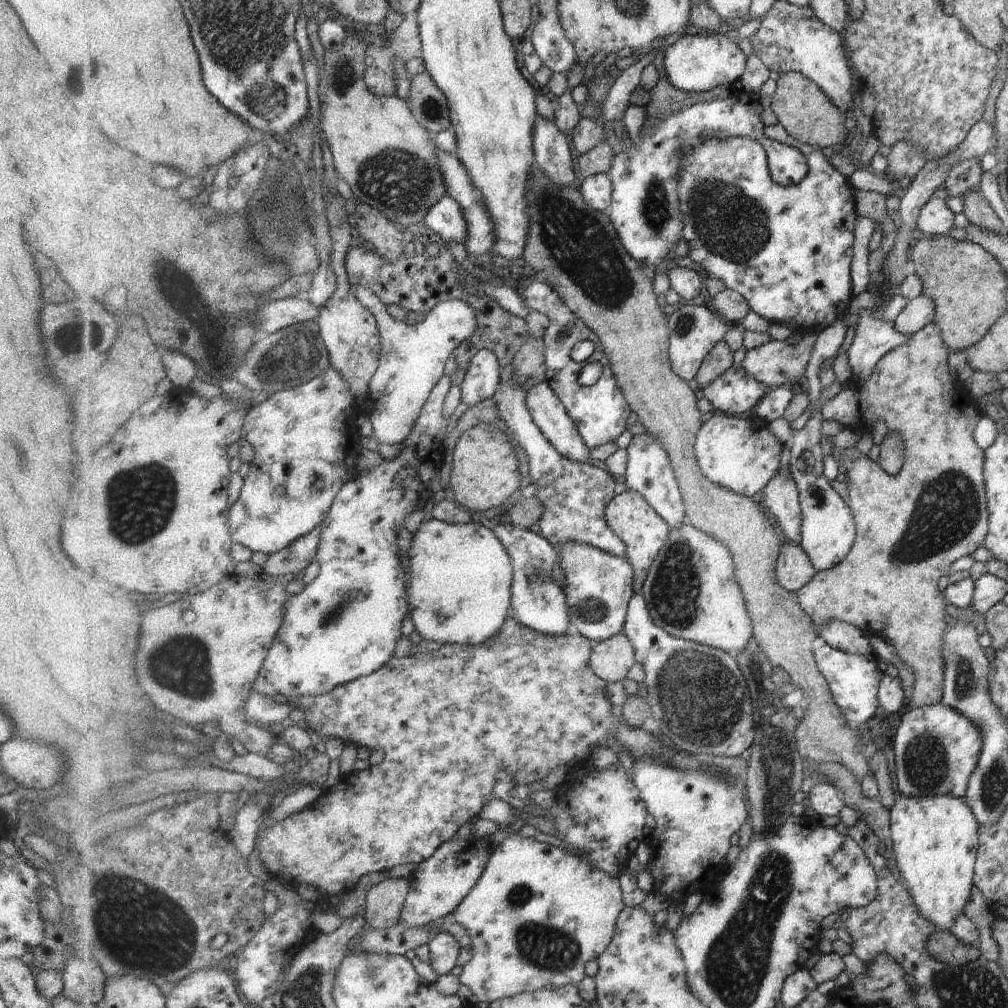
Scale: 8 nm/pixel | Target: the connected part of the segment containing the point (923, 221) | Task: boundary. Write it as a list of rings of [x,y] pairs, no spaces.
[[[930,198],[919,210],[919,216],[915,220],[915,227],[925,236],[947,235],[953,227],[955,214],[949,210],[944,201]]]

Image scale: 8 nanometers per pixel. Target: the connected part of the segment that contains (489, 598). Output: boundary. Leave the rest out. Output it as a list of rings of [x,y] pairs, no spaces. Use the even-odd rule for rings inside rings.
[[[437,518],[422,522],[413,538],[411,558],[415,564],[407,570],[405,586],[409,594],[408,604],[411,604],[410,617],[421,638],[441,645],[477,646],[501,632],[511,609],[514,570],[512,557],[494,530],[481,526],[475,519],[467,524],[449,524]]]

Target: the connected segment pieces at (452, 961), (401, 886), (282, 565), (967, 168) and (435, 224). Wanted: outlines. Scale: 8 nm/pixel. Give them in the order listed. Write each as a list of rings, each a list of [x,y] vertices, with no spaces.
[[[445,931],[437,934],[431,942],[430,966],[438,977],[451,974],[451,970],[458,966],[459,956],[461,955],[462,945],[455,936]]]
[[[386,879],[375,886],[366,897],[364,916],[368,928],[388,930],[396,926],[410,891],[412,884],[409,879]]]
[[[313,530],[311,534],[297,540],[292,546],[269,555],[264,565],[264,572],[271,576],[283,574],[299,574],[305,571],[317,558],[317,550],[321,544],[321,530]]]
[[[963,158],[949,168],[943,180],[948,197],[961,198],[965,192],[980,193],[979,184],[983,171],[979,161],[977,158]]]
[[[450,195],[441,198],[441,202],[431,208],[424,224],[449,243],[462,242],[464,244],[469,236],[469,224],[465,220],[465,210]]]

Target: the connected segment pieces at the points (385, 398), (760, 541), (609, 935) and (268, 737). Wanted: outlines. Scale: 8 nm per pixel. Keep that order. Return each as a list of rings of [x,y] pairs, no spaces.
[[[354,285],[351,288],[357,300],[375,316],[380,331],[382,352],[377,373],[369,386],[367,402],[372,434],[380,443],[403,444],[411,436],[425,402],[444,378],[451,356],[465,340],[473,337],[479,322],[475,319],[473,306],[463,300],[449,300],[437,304],[423,322],[409,326],[405,321],[395,320],[387,312],[385,302],[370,288]]]
[[[535,161],[529,174],[529,236],[524,251],[524,259],[534,269],[542,280],[549,282],[557,290],[559,297],[569,306],[569,309],[582,319],[601,340],[604,352],[612,365],[617,383],[629,402],[632,412],[636,413],[639,421],[649,434],[653,434],[667,452],[672,468],[680,485],[687,514],[687,522],[693,524],[697,530],[713,536],[721,544],[727,545],[733,564],[737,582],[744,593],[747,609],[753,620],[754,638],[759,642],[765,657],[774,667],[784,669],[792,678],[792,683],[807,694],[808,705],[799,721],[794,733],[798,752],[804,760],[815,764],[843,764],[849,768],[855,778],[862,781],[871,773],[869,762],[861,754],[863,745],[859,742],[859,730],[851,728],[845,720],[843,710],[834,700],[829,682],[825,679],[816,662],[816,652],[813,651],[813,640],[818,637],[815,624],[811,617],[804,612],[798,601],[798,594],[788,591],[780,584],[776,574],[776,565],[781,555],[781,538],[777,538],[777,530],[773,528],[767,510],[758,497],[744,496],[729,488],[715,484],[705,477],[698,463],[695,444],[697,432],[701,431],[706,417],[700,412],[695,392],[691,386],[677,376],[670,361],[669,315],[657,302],[657,294],[653,290],[652,272],[633,260],[633,256],[625,250],[617,230],[607,213],[599,212],[589,206],[581,196],[578,186],[561,188],[553,180],[545,176]]]
[[[491,800],[479,818],[496,822],[509,836],[493,849],[484,876],[453,913],[455,922],[467,930],[474,950],[473,960],[463,967],[459,976],[461,983],[471,988],[482,1006],[523,992],[578,986],[586,978],[587,962],[598,961],[616,936],[619,916],[626,908],[619,877],[591,868],[579,855],[516,834],[523,816],[513,812],[507,801]]]
[[[235,574],[207,592],[187,594],[169,606],[147,612],[141,628],[141,656],[137,656],[137,672],[141,672],[141,684],[145,684],[145,690],[159,711],[185,725],[214,723],[222,733],[236,738],[248,753],[267,757],[277,742],[277,736],[265,730],[266,726],[251,724],[245,718],[245,704],[255,692],[255,680],[264,668],[279,628],[283,626],[285,602],[289,596],[281,582],[265,582],[260,577],[249,579]]]

